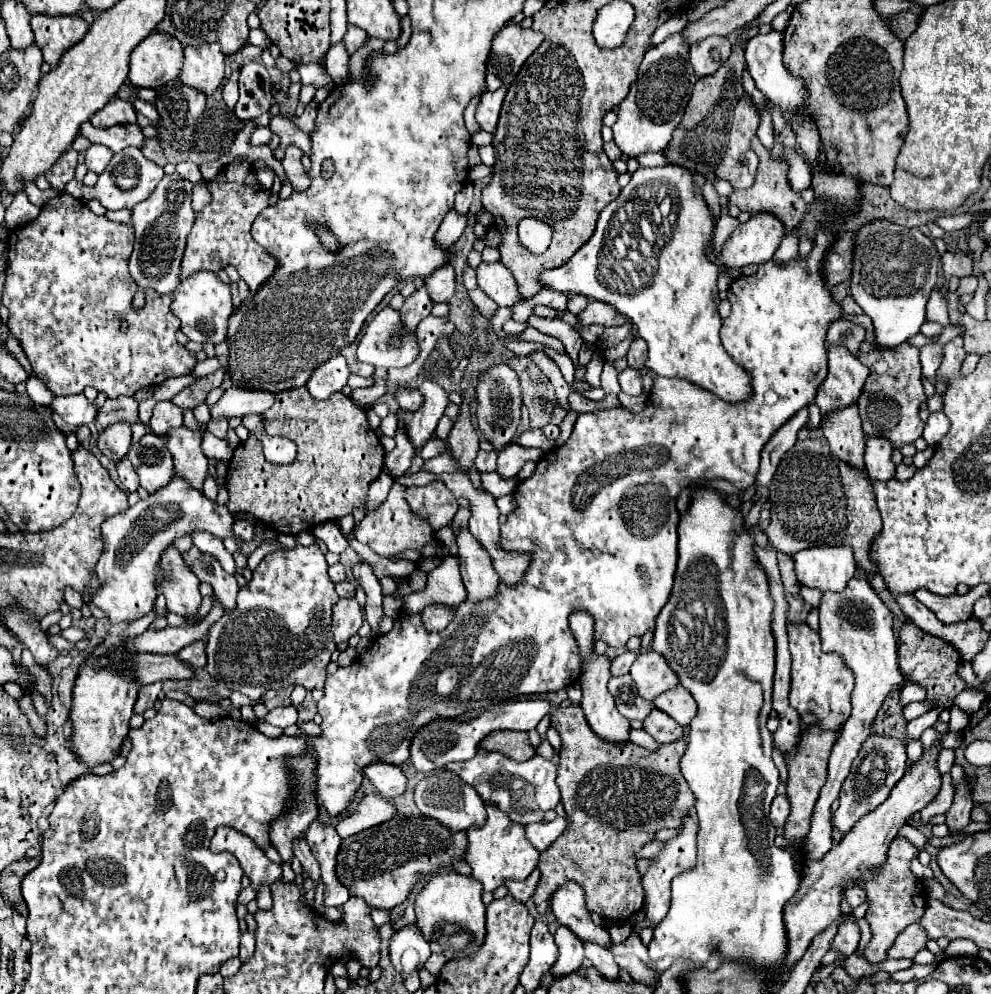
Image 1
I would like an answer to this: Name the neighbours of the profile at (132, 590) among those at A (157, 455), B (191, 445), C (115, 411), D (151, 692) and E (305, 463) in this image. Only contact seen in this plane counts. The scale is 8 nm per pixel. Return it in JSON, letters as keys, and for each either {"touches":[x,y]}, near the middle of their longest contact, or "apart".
{"A":{"touches":[162,486]},"B":{"touches":[188,482]},"C":"apart","D":"apart","E":{"touches":[228,510]}}

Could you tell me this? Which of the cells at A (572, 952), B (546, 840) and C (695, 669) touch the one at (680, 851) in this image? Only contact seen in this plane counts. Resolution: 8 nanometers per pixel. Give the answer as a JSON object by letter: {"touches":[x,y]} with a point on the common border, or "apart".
{"A":"apart","B":"apart","C":{"touches":[681,873]}}

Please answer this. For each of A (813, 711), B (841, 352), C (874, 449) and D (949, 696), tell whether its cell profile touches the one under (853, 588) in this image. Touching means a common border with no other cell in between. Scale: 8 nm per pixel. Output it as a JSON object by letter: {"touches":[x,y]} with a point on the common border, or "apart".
{"A":{"touches":[849,670]},"B":"apart","C":"apart","D":{"touches":[898,664]}}

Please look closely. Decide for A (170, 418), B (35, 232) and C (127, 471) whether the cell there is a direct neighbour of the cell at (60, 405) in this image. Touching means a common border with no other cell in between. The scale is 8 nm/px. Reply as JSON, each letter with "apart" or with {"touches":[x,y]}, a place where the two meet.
{"A":"apart","B":{"touches":[68,394]},"C":"apart"}

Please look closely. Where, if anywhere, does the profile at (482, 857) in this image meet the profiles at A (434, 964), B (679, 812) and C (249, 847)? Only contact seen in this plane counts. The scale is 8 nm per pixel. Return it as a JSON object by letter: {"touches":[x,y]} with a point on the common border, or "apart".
{"A":"apart","B":{"touches":[538,860]},"C":"apart"}

